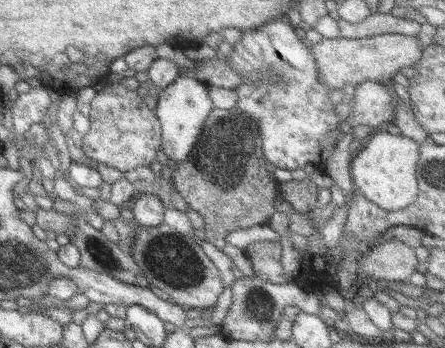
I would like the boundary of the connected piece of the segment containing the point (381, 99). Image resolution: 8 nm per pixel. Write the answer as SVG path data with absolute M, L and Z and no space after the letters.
M364 82L355 86L349 117L356 127L369 126L374 130L393 121L396 101L384 83Z

